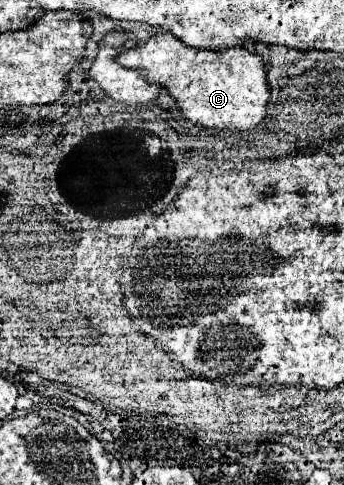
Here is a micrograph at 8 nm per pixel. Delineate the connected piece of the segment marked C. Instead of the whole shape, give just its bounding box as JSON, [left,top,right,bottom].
[119,31,271,131]

